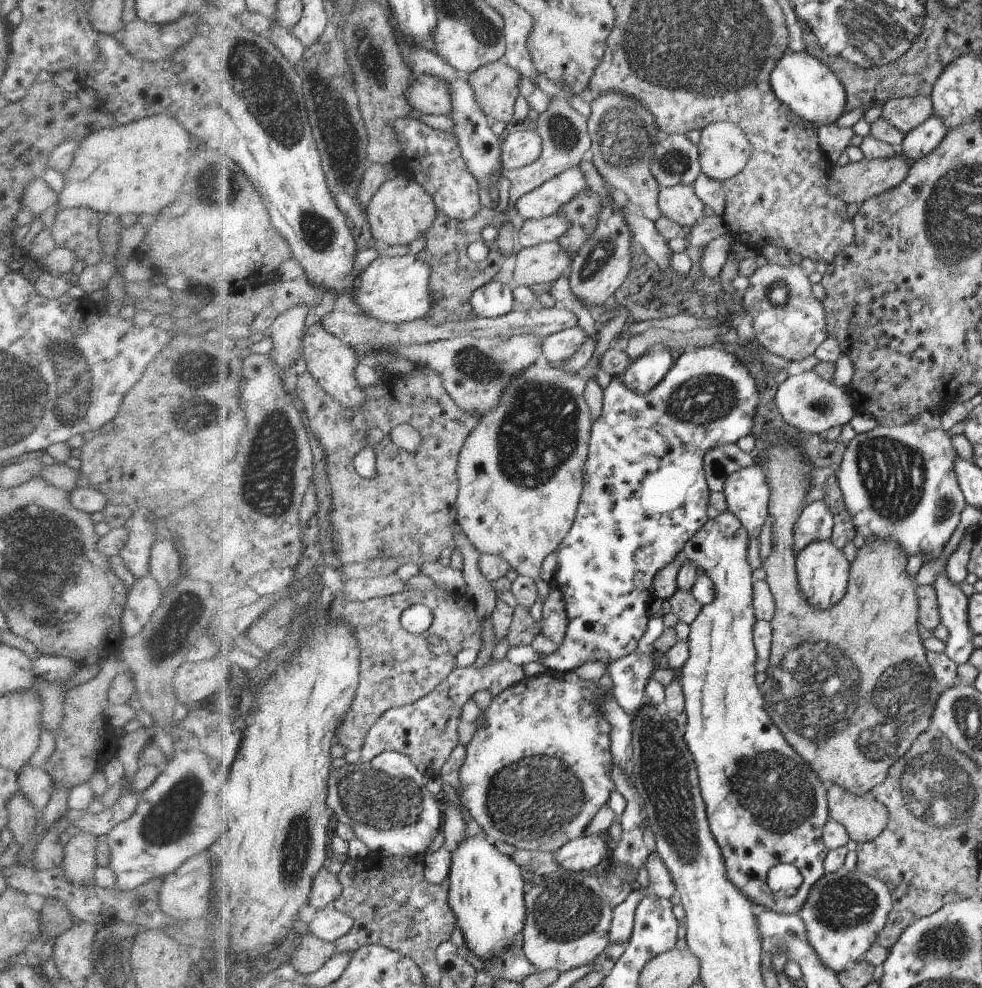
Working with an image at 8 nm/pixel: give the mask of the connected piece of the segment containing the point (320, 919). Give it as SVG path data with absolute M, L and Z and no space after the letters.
M332 903L322 910L317 910L309 931L316 933L322 940L335 943L343 936L349 935L355 926L355 918Z

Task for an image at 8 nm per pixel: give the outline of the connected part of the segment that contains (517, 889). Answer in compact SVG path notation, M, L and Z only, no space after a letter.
M467 836L462 846L453 854L450 875L450 904L458 917L470 952L483 962L506 954L514 942L522 946L524 928L524 878L523 870L510 858L498 852L486 836Z

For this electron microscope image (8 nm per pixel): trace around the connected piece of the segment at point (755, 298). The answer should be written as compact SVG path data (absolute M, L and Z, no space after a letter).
M767 263L749 276L742 305L751 317L758 342L772 354L788 362L814 354L826 340L826 314L822 304L812 296L812 284L800 264L787 266Z

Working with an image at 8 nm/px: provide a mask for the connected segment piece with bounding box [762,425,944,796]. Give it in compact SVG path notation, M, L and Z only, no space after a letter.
M772 425L766 427L768 428L766 429L766 438L772 444L766 450L766 462L764 462L763 468L771 487L769 514L774 518L774 524L772 524L773 549L763 564L767 572L765 581L768 583L775 602L775 613L770 622L772 629L770 666L765 672L768 680L764 682L762 687L763 693L766 696L766 702L772 715L773 723L785 735L785 739L793 746L793 749L806 762L809 762L809 765L814 769L814 774L817 774L818 778L822 779L822 782L827 782L828 785L838 784L838 786L845 787L852 794L867 796L877 784L886 780L886 777L889 776L889 770L894 768L894 764L899 759L906 756L906 751L912 748L913 742L917 740L917 737L929 728L932 722L933 711L936 709L937 701L940 700L940 696L944 690L943 686L940 686L936 682L934 674L930 670L930 662L927 661L928 652L931 650L926 650L925 642L922 642L929 634L925 633L918 622L918 610L921 609L921 602L918 602L918 589L921 586L916 582L915 576L910 576L906 572L908 558L904 548L897 542L894 542L894 540L890 540L890 538L884 538L884 540L876 539L876 542L865 543L856 552L853 568L850 569L850 582L845 597L836 606L832 606L830 610L816 610L816 608L810 606L805 594L802 594L800 580L797 578L797 555L794 554L794 533L796 532L798 517L801 516L807 505L806 498L810 490L809 470L814 467L812 464L808 465L805 460L802 460L802 452L798 450L797 444L793 440L798 435L797 432L785 428L782 430L783 437L781 437L774 433L776 430L773 429Z

